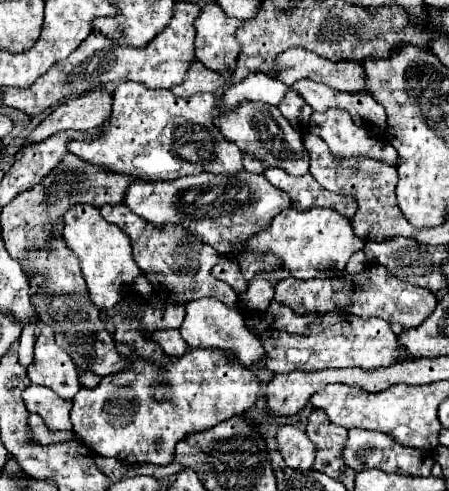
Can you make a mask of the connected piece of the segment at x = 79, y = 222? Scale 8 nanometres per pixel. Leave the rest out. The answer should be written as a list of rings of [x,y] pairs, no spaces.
[[[77,204],[69,208],[69,212],[65,212],[63,216],[63,224],[63,238],[81,262],[81,272],[87,282],[91,300],[97,308],[113,308],[119,300],[131,294],[131,286],[141,274],[131,256],[129,238],[125,236],[125,232],[121,232],[121,228],[103,220],[99,210],[91,204]]]

